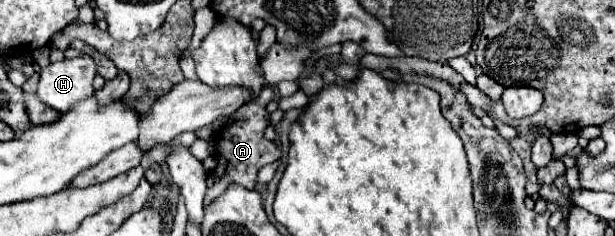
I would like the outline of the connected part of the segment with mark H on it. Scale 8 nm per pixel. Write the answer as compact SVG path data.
M91 56L49 64L41 70L37 98L61 114L69 112L79 100L93 96L95 90L91 82L95 72L97 70Z

